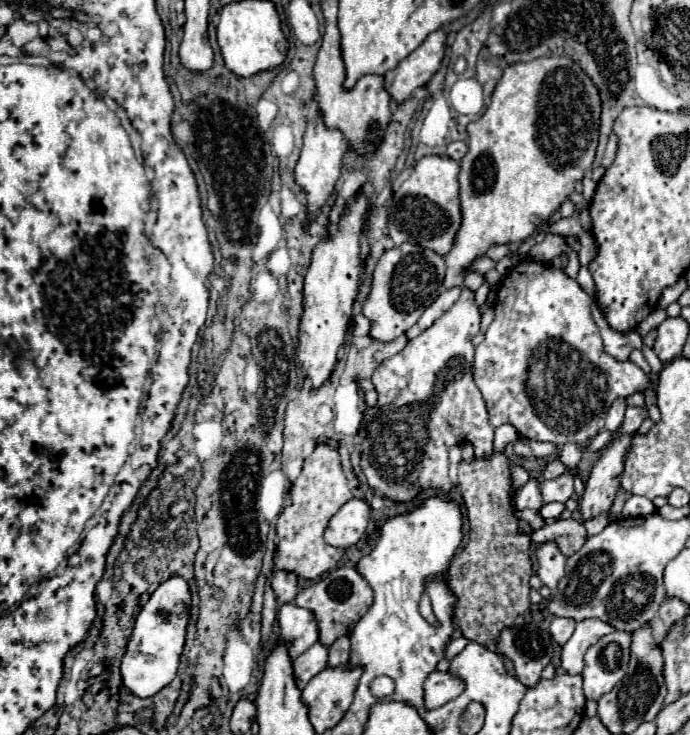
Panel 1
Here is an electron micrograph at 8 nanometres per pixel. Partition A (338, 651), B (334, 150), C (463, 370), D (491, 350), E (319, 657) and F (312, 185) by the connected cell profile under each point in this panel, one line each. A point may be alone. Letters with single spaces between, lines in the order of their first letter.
A
B F
C
D
E

